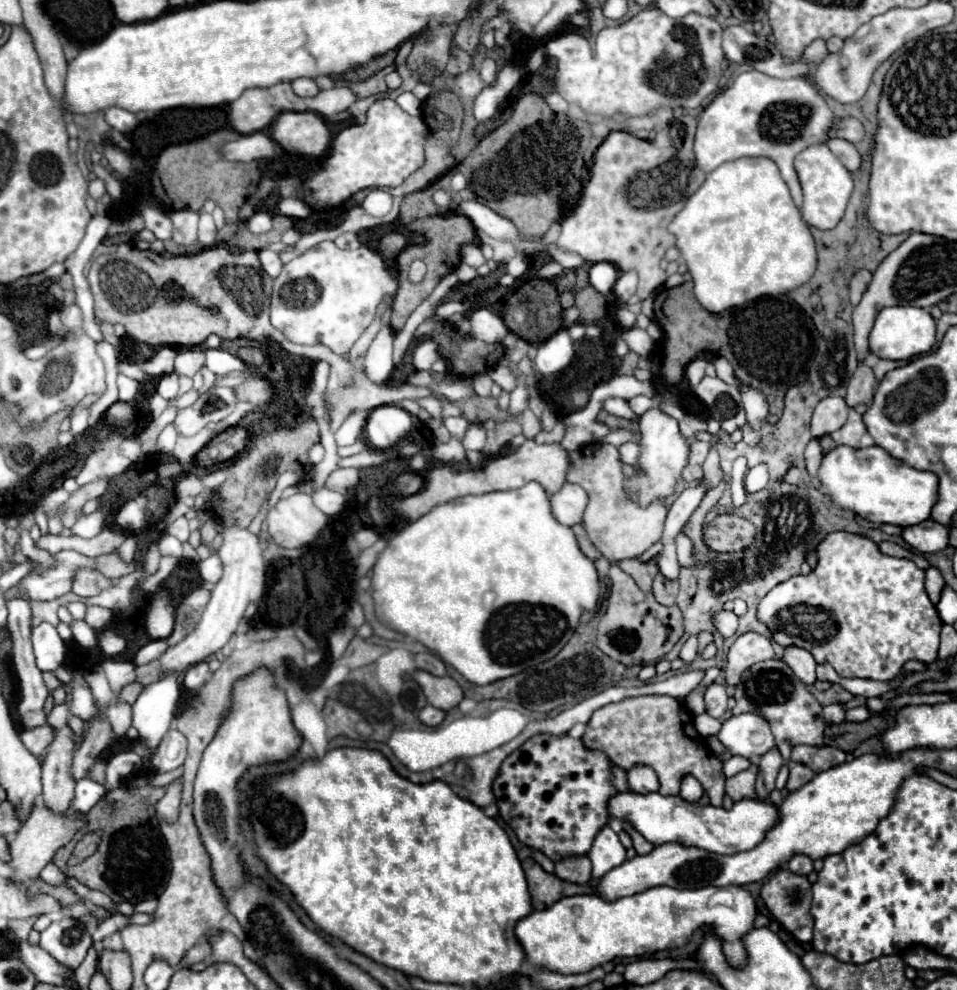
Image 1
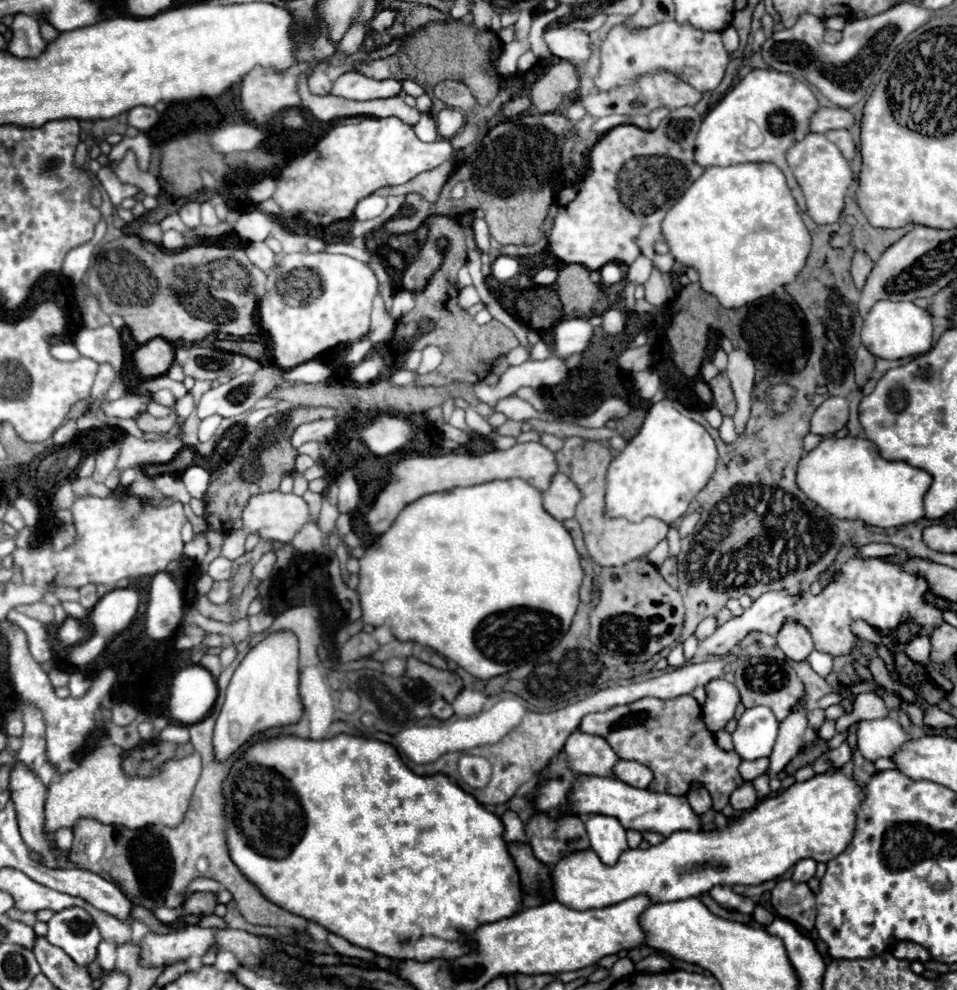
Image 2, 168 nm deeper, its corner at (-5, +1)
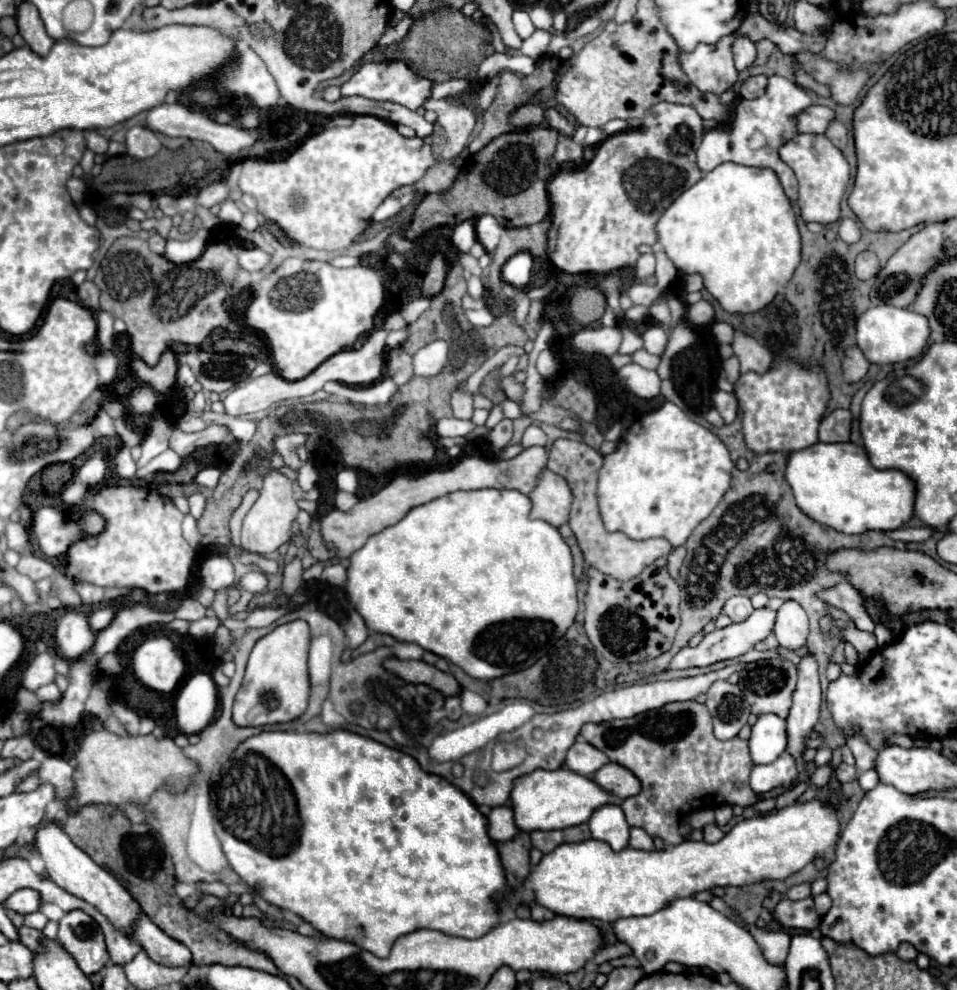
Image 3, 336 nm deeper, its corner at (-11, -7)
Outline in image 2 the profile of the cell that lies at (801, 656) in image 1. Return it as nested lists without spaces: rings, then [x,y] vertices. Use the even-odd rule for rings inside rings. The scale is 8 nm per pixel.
[[[792,618],[784,620],[784,626],[776,634],[776,642],[790,660],[806,660],[808,654],[814,650],[810,632]]]

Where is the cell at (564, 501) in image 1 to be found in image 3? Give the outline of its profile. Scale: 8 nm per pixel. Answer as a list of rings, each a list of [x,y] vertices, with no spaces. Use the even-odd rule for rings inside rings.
[[[544,470],[540,474],[540,480],[530,494],[532,500],[532,518],[540,518],[556,528],[568,522],[570,518],[570,504],[574,496],[570,496],[570,488],[562,476]]]

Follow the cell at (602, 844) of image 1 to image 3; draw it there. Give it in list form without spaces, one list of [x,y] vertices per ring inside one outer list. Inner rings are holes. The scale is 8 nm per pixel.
[[[606,804],[598,808],[588,820],[588,826],[590,826],[592,838],[606,842],[614,852],[628,848],[630,826],[626,824],[624,812],[618,804]]]

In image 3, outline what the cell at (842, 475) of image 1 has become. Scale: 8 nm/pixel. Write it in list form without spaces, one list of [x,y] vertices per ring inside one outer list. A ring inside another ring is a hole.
[[[818,442],[806,450],[792,452],[786,466],[786,480],[792,486],[798,508],[808,514],[812,520],[826,524],[844,534],[862,534],[866,530],[898,530],[908,524],[914,516],[914,480],[898,470],[878,470],[870,464],[866,448],[846,442],[846,444],[824,444]]]

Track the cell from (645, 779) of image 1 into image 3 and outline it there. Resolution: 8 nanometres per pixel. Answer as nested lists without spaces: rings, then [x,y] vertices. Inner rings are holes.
[[[614,762],[602,766],[594,774],[594,782],[598,782],[604,790],[612,792],[620,800],[636,796],[642,790],[640,780],[628,768],[622,768],[620,764],[614,764]]]

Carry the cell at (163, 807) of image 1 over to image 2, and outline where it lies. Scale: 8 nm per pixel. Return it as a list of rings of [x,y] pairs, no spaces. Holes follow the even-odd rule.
[[[100,742],[78,760],[76,768],[60,774],[48,786],[46,834],[54,834],[62,826],[74,828],[80,818],[96,818],[102,824],[126,828],[142,828],[160,822],[164,826],[178,826],[182,822],[200,776],[200,754],[192,752],[184,758],[170,758],[148,778],[126,774],[122,756],[124,750],[120,746]]]

